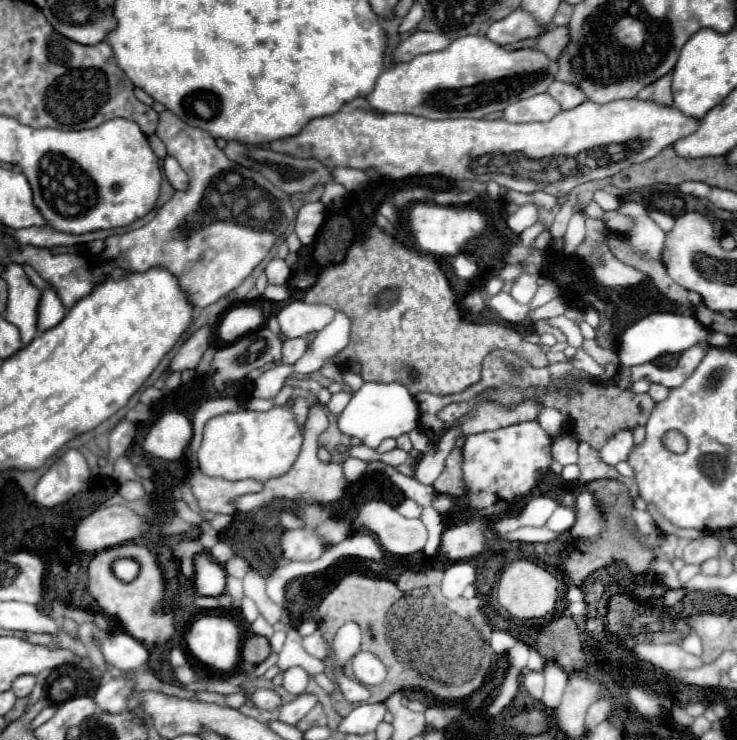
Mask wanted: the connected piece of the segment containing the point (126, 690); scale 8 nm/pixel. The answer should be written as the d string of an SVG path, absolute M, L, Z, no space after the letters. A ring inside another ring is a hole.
M108 678L96 688L92 700L102 712L118 714L118 712L128 708L128 698L132 696L132 692L134 692L134 688L132 688L130 680L126 680L126 678Z

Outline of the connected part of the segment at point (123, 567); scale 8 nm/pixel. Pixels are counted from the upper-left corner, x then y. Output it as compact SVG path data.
M120 558L120 560L116 560L116 562L112 564L114 574L116 574L120 580L124 580L124 582L134 580L134 578L138 576L138 568L140 568L138 562L132 560L132 558Z

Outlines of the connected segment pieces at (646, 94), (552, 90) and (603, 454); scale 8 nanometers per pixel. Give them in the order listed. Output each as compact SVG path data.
M666 74L664 78L652 82L650 86L646 86L640 94L640 100L650 100L656 102L660 106L672 106L672 92L670 92L670 74Z
M552 82L548 86L548 94L554 100L560 102L562 110L572 110L572 108L576 108L578 104L582 104L586 100L580 88L572 86L572 84L566 84L566 82Z
M620 430L616 432L608 444L604 444L604 448L600 450L600 458L610 464L610 466L616 466L618 462L626 460L628 458L628 452L630 448L634 446L634 440L632 440L632 432L628 430Z

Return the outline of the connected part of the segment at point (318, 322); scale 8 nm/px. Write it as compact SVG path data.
M294 300L278 312L280 330L286 338L306 338L310 332L324 328L334 316L334 310L324 304L306 304Z

